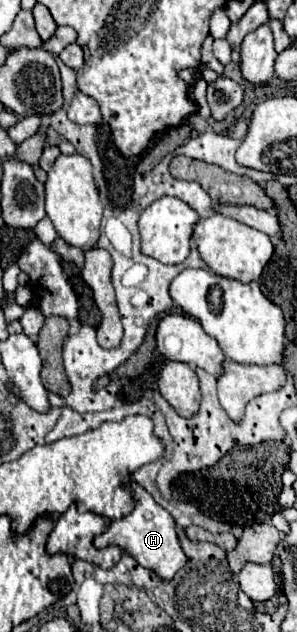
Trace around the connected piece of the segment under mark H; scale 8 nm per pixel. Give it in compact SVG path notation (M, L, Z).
M131 484L131 488L133 488L135 502L137 502L135 510L121 520L113 520L107 532L95 538L95 548L107 548L111 544L117 544L125 552L129 552L141 566L153 568L163 580L171 580L177 574L177 570L183 568L187 562L187 556L175 532L175 520L163 506L159 506L153 500L153 496L145 488L141 488L139 484Z

